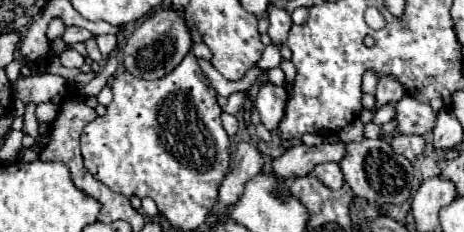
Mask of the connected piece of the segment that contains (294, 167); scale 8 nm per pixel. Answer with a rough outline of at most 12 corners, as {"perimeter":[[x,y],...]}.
{"perimeter":[[345,143],[297,145],[273,159],[281,179],[303,177],[345,157]]}

